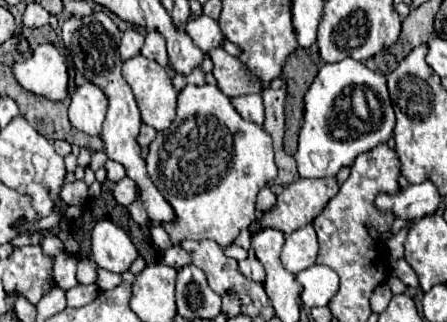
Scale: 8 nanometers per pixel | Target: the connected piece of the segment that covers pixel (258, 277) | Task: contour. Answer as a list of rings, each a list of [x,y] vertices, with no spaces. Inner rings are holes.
[[[249,254],[247,260],[241,260],[239,262],[239,272],[247,280],[253,280],[253,282],[263,282],[263,278],[265,278],[265,270],[263,270],[261,262],[253,254]]]

